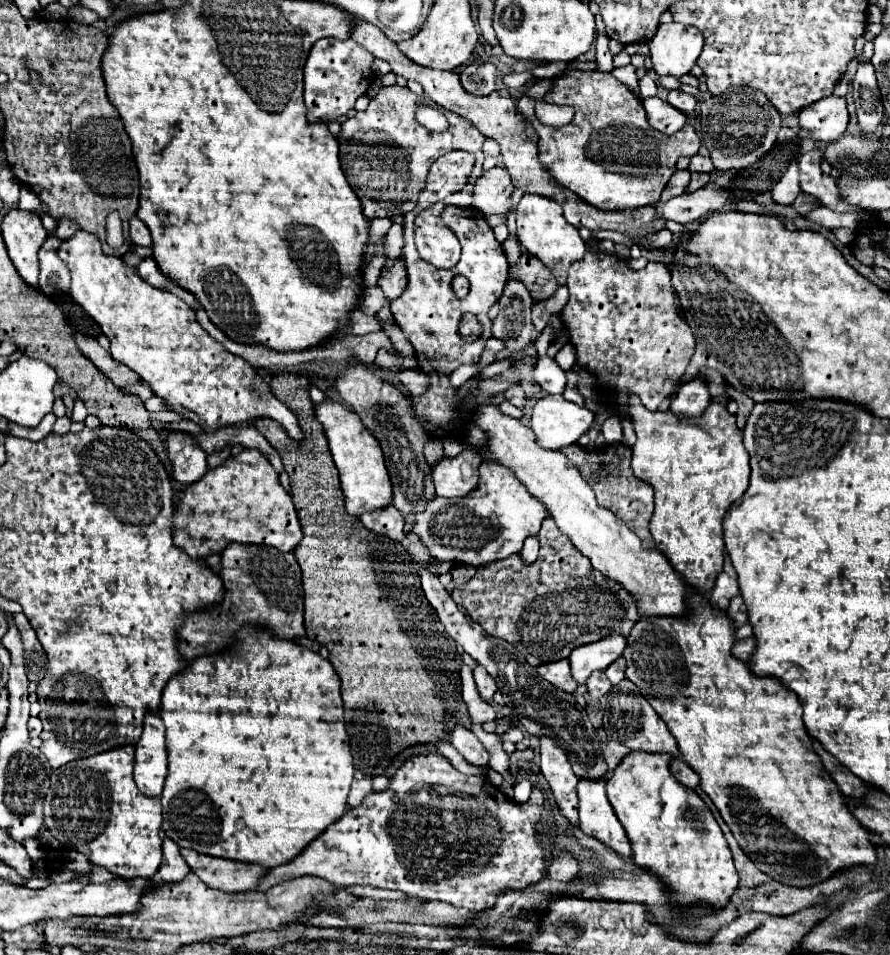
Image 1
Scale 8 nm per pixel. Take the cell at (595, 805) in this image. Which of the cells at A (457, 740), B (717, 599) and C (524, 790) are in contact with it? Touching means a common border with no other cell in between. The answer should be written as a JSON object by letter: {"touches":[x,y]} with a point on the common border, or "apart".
{"A":"apart","B":"apart","C":"apart"}

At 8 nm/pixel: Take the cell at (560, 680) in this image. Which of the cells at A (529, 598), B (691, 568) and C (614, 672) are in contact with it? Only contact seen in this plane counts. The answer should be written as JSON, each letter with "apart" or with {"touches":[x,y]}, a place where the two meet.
{"A":{"touches":[552,661]},"B":"apart","C":"apart"}

